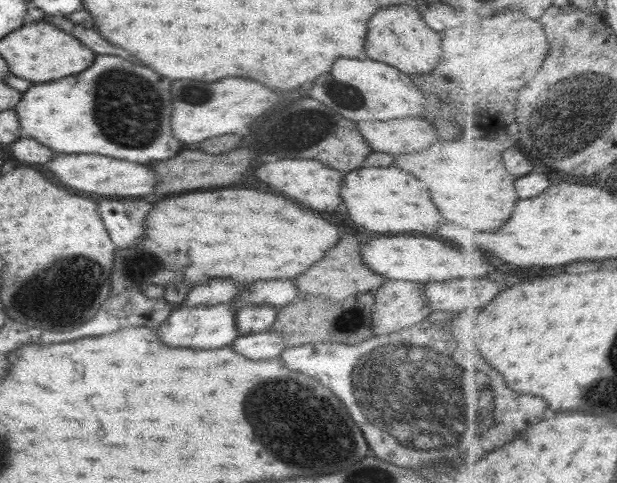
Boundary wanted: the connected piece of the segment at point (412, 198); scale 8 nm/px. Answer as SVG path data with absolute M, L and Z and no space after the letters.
M358 168L348 172L340 184L340 198L346 204L348 218L370 232L378 234L412 234L430 232L444 220L438 216L428 198L426 186L398 168Z

